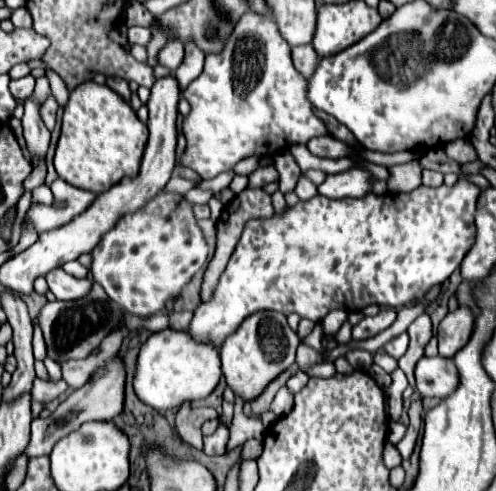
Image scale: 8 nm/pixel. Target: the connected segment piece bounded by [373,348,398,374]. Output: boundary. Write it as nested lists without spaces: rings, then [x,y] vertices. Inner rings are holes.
[[[382,348],[374,353],[373,359],[375,364],[379,365],[389,374],[398,368],[397,360],[390,357]]]

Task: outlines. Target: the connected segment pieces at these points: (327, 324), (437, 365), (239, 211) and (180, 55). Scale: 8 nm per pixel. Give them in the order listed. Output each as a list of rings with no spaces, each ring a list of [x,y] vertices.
[[[332,310],[324,320],[322,320],[322,326],[324,326],[324,332],[326,334],[336,334],[338,330],[340,330],[340,326],[342,326],[342,322],[346,320],[346,312],[342,312],[342,310]]]
[[[442,356],[420,358],[414,370],[414,378],[416,390],[422,398],[424,396],[446,398],[458,386],[458,372],[454,372],[454,364],[450,364],[450,358]]]
[[[246,188],[242,190],[238,196],[234,196],[222,210],[220,214],[220,220],[216,224],[218,228],[218,246],[216,246],[216,254],[212,258],[212,262],[208,264],[206,272],[204,272],[204,284],[202,284],[202,300],[208,302],[218,286],[218,280],[220,280],[220,274],[226,270],[226,264],[232,256],[232,250],[236,248],[238,240],[240,240],[240,234],[242,234],[242,228],[248,220],[254,220],[254,218],[270,218],[274,216],[274,208],[272,208],[272,202],[270,202],[270,196],[262,190],[262,188]]]
[[[170,40],[166,48],[162,50],[162,56],[158,56],[158,62],[172,68],[172,72],[182,64],[184,60],[184,44],[178,44],[178,40]]]

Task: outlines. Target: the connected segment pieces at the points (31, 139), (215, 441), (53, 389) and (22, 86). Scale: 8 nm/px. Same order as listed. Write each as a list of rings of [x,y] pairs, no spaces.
[[[28,98],[24,102],[24,116],[22,116],[22,128],[24,128],[24,140],[32,154],[32,164],[36,166],[36,158],[44,156],[50,142],[50,130],[44,126],[40,118],[40,102],[34,98]]]
[[[220,424],[214,434],[204,436],[204,454],[206,456],[220,456],[226,452],[226,442],[228,442],[228,428]]]
[[[36,377],[31,390],[32,399],[39,402],[51,402],[60,395],[60,390],[65,387],[67,388],[68,384],[64,380],[47,382]]]
[[[26,76],[26,78],[20,78],[20,80],[12,80],[10,86],[12,86],[10,90],[14,92],[16,100],[26,100],[34,92],[34,78]]]

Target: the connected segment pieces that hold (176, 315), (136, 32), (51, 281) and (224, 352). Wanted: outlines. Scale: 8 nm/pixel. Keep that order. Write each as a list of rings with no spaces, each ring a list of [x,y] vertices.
[[[171,311],[169,313],[169,327],[174,330],[185,330],[189,323],[191,322],[191,319],[193,317],[193,312],[191,311],[183,311],[183,312],[175,312]]]
[[[132,26],[132,28],[128,30],[128,40],[130,40],[130,42],[136,42],[136,44],[146,44],[146,40],[150,40],[150,32],[148,32],[148,28]]]
[[[62,266],[50,270],[44,278],[48,282],[50,292],[56,296],[56,300],[78,300],[86,296],[86,292],[90,292],[90,286],[92,286],[92,280],[74,278],[72,274],[66,274]]]
[[[262,310],[248,316],[220,346],[220,368],[228,386],[244,400],[256,398],[268,386],[268,382],[272,382],[294,362],[298,342],[298,334],[288,326],[282,312]]]

